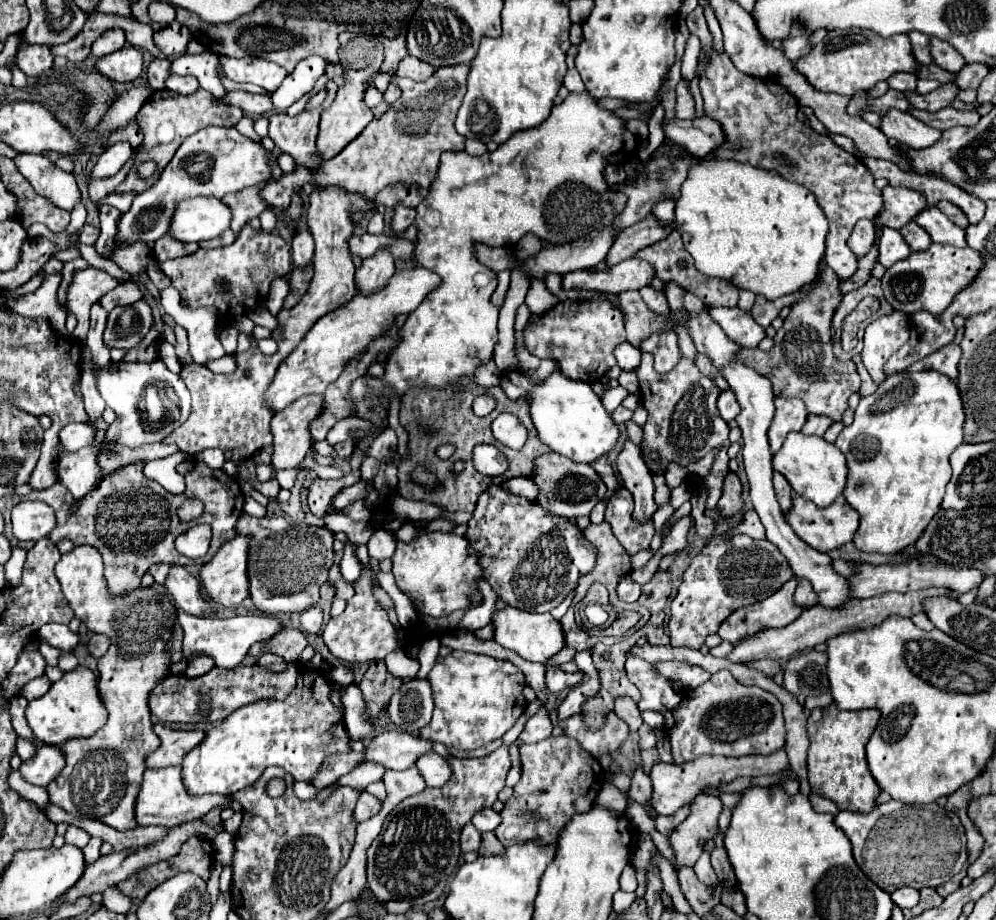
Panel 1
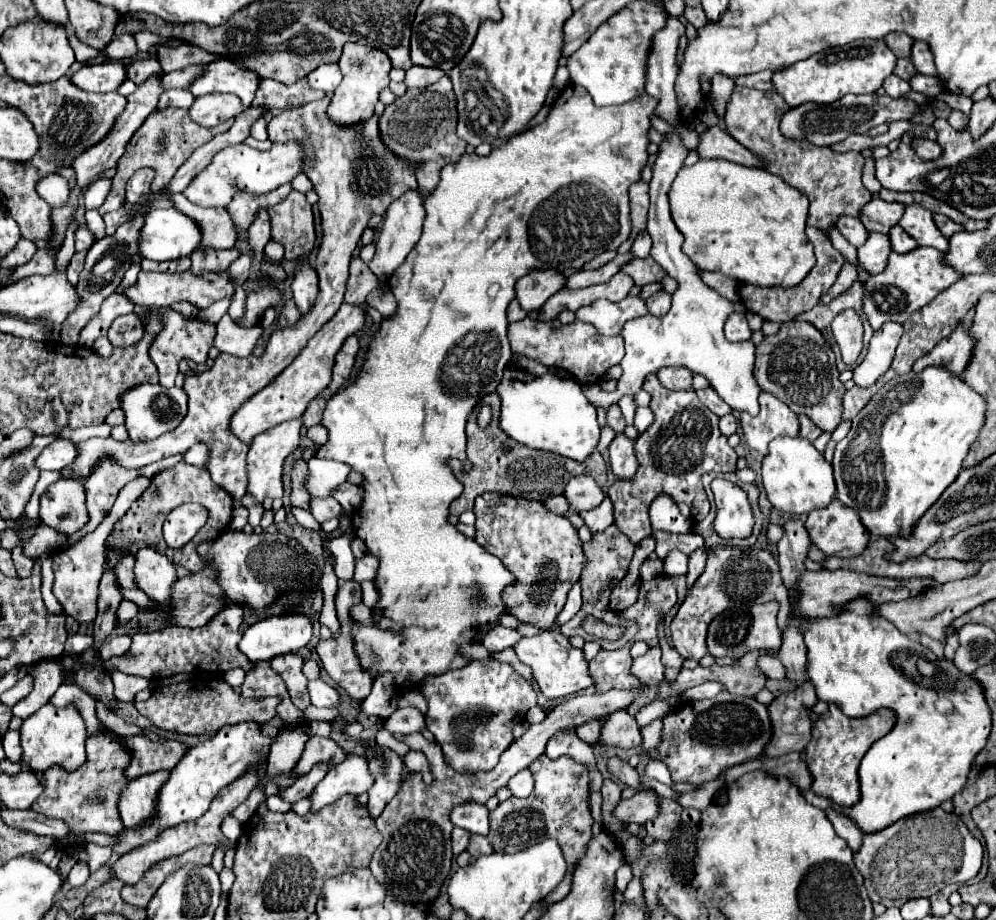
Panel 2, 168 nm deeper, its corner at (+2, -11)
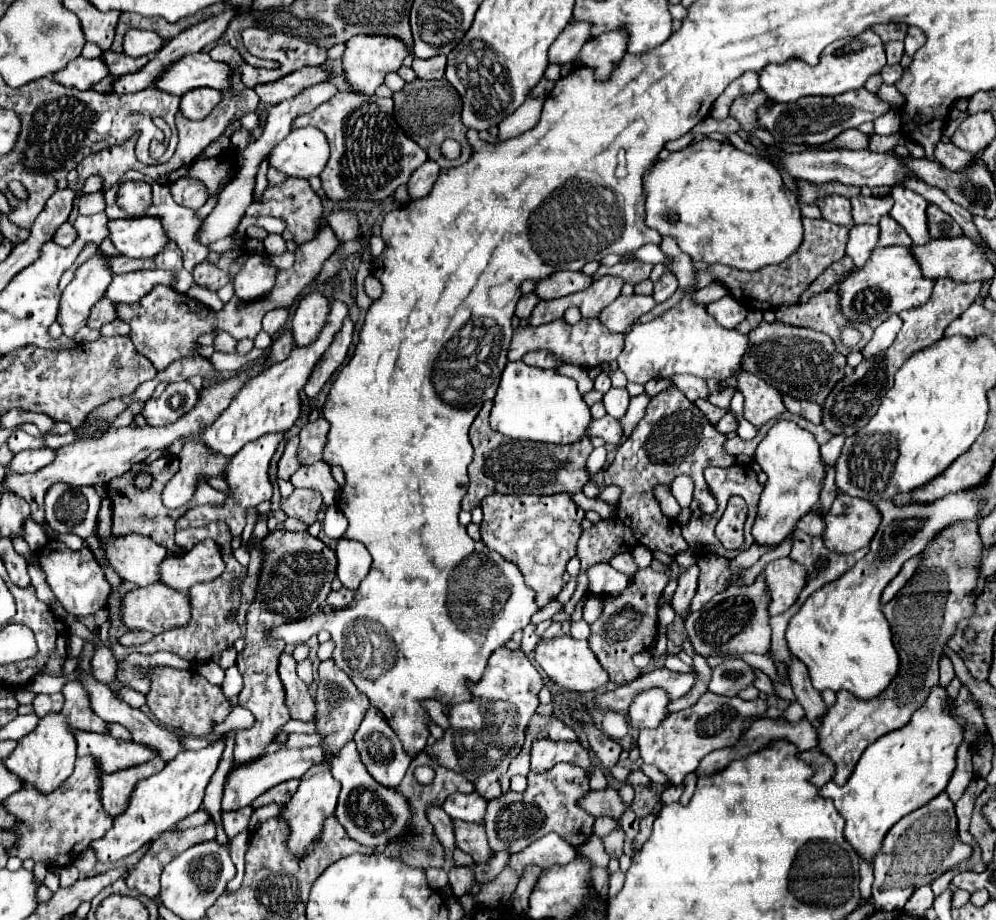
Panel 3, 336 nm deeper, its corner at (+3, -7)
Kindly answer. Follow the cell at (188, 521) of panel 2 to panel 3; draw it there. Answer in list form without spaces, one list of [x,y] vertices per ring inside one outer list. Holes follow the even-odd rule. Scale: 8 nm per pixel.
[[[266,433],[262,435],[258,441],[252,441],[250,445],[244,445],[242,451],[238,451],[230,465],[226,465],[226,481],[232,489],[232,497],[226,497],[226,503],[222,507],[210,507],[210,505],[202,505],[202,507],[194,507],[188,509],[186,515],[182,515],[176,521],[176,529],[188,529],[188,527],[202,527],[208,525],[210,521],[226,521],[232,535],[240,535],[246,523],[246,515],[244,511],[248,507],[256,507],[258,503],[266,501],[272,497],[272,483],[270,483],[270,459],[274,455],[274,451],[278,449],[278,443],[284,439],[284,433]]]

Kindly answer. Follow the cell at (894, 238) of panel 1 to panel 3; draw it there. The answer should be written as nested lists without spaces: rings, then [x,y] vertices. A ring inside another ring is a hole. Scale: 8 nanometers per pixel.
[[[854,225],[850,229],[850,239],[846,255],[854,261],[856,269],[862,269],[870,259],[870,253],[878,247],[878,225]]]

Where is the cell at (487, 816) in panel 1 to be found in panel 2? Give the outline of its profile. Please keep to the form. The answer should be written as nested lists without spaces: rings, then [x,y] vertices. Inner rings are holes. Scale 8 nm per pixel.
[[[461,803],[455,805],[455,809],[451,811],[451,823],[457,827],[463,827],[471,833],[479,833],[479,835],[487,835],[489,829],[489,811],[485,805],[479,803]]]

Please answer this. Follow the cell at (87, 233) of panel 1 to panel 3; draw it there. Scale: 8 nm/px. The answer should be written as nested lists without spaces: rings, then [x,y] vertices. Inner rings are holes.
[[[66,223],[66,225],[62,225],[62,227],[56,231],[54,243],[62,245],[62,247],[70,247],[70,245],[76,241],[76,237],[78,237],[78,233],[76,233],[74,225],[72,225],[72,223]]]

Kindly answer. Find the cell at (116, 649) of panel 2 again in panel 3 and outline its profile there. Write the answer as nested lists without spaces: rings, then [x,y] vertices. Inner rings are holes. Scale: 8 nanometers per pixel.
[[[126,631],[126,633],[118,639],[118,643],[124,645],[124,647],[136,647],[136,645],[142,645],[142,643],[146,643],[146,641],[150,641],[150,639],[152,639],[152,633],[146,633],[146,631],[138,631],[138,633]]]

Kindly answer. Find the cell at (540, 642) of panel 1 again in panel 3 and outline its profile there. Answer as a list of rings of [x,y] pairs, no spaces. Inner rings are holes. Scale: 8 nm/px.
[[[570,635],[540,641],[534,649],[534,659],[546,671],[550,681],[554,681],[560,689],[566,689],[566,691],[584,693],[584,691],[594,691],[594,689],[602,687],[604,683],[608,683],[608,673],[598,665],[598,659],[590,651],[588,641],[578,641]]]

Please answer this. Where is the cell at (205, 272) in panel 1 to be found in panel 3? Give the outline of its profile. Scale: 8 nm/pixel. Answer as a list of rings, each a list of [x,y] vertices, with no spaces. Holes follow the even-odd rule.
[[[162,269],[114,275],[110,287],[106,289],[106,297],[112,299],[114,303],[136,303],[156,285],[174,287],[174,279],[176,275],[172,271],[162,271]]]

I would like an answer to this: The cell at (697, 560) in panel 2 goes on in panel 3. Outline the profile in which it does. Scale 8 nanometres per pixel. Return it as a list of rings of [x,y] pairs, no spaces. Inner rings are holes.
[[[692,565],[692,567],[688,567],[688,569],[680,575],[680,579],[678,579],[678,589],[676,589],[674,597],[672,597],[672,609],[674,609],[680,617],[684,617],[684,613],[688,611],[688,605],[690,605],[694,593],[696,593],[696,585],[698,585],[698,565]]]

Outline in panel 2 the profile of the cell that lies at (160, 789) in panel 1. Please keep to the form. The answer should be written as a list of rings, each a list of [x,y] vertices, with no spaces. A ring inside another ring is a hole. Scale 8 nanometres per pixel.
[[[167,771],[141,775],[127,783],[117,801],[119,817],[125,827],[141,825],[151,817],[151,813],[155,813],[155,793],[159,793],[159,785],[163,785],[163,781],[167,781]]]

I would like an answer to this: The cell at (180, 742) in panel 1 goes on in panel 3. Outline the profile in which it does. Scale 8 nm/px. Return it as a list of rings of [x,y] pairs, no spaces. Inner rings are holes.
[[[74,731],[78,743],[78,755],[92,755],[98,761],[100,771],[114,773],[118,769],[128,769],[132,765],[146,763],[156,757],[154,749],[148,745],[138,745],[134,741],[114,739],[106,733],[86,733]]]

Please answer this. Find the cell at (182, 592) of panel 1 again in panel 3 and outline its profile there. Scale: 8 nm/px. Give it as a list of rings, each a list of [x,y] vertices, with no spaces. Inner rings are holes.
[[[136,533],[114,537],[104,549],[106,559],[124,581],[136,583],[138,587],[160,581],[160,563],[166,559],[166,549],[150,537]]]

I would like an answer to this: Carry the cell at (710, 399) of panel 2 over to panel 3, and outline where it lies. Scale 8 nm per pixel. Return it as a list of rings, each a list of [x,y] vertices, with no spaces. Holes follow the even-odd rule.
[[[698,399],[698,401],[696,401],[696,405],[702,409],[702,413],[710,419],[710,423],[712,423],[712,425],[716,425],[716,423],[718,423],[726,413],[728,413],[728,409],[718,409],[718,407],[716,407],[716,405],[712,405],[710,401],[702,401],[702,399]]]

